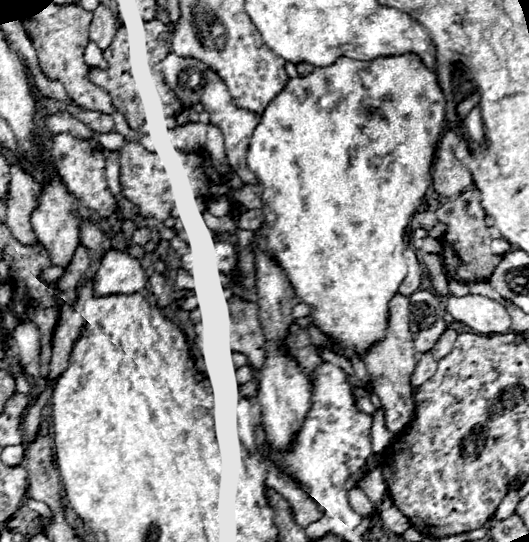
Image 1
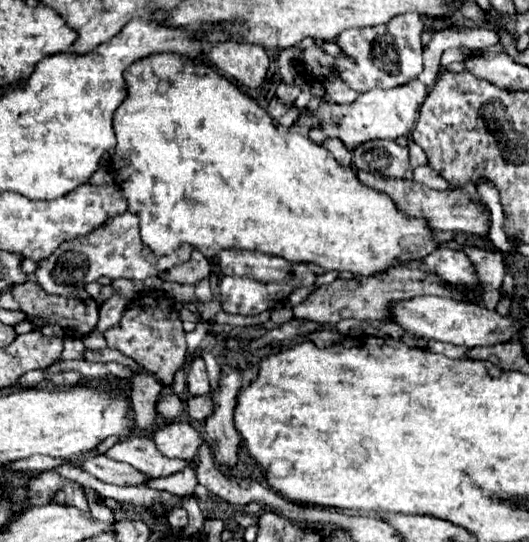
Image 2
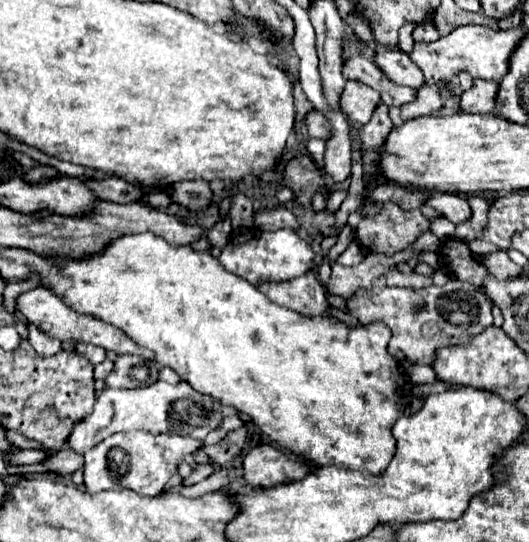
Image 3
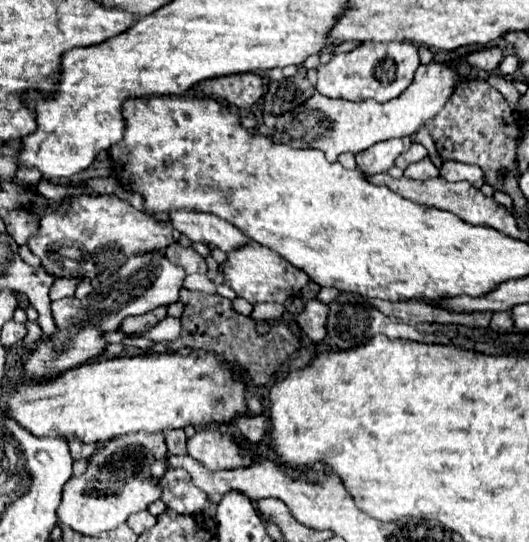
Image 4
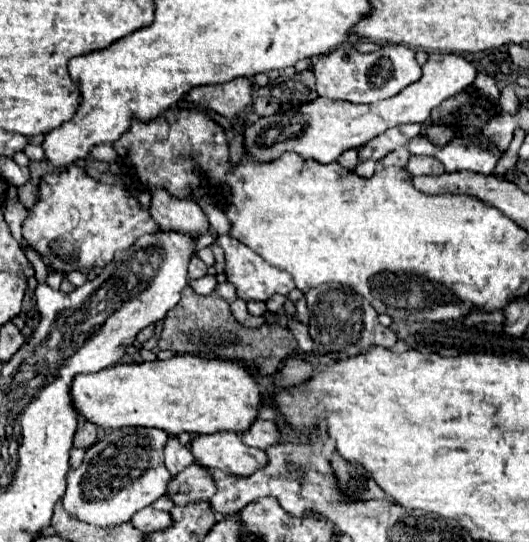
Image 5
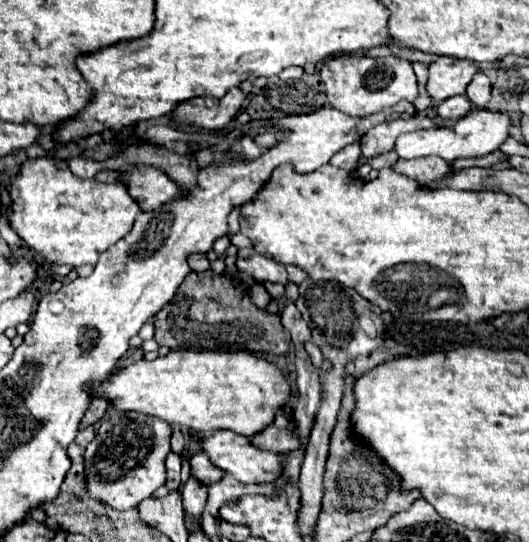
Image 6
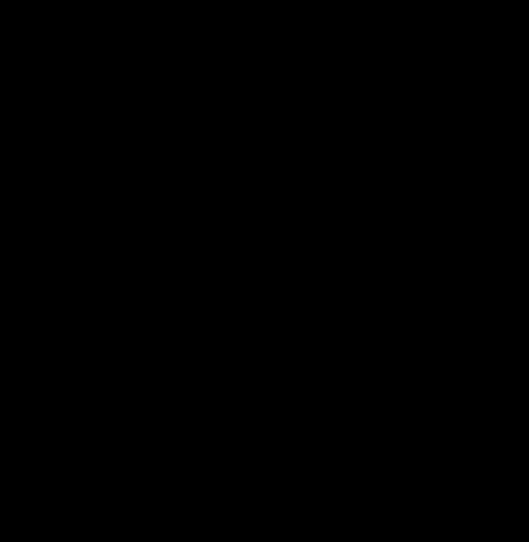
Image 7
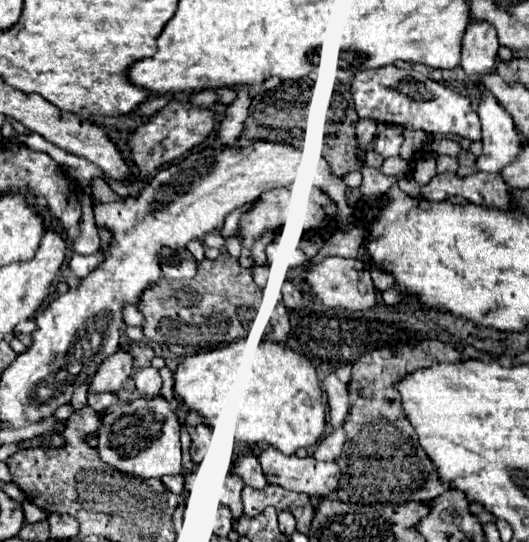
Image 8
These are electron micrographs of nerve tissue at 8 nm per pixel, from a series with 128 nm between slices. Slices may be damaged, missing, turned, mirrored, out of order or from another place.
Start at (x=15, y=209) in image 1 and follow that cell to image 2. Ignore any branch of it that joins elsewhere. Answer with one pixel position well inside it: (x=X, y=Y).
(x=139, y=451)

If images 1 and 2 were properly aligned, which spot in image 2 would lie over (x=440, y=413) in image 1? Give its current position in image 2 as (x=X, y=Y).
(x=478, y=180)

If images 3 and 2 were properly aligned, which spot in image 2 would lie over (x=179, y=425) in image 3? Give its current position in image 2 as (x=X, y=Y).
(x=328, y=109)

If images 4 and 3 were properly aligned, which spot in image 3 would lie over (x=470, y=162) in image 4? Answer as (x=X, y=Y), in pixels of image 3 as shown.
(x=42, y=359)

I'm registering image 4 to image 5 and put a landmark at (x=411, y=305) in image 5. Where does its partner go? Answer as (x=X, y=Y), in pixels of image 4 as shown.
(x=415, y=301)

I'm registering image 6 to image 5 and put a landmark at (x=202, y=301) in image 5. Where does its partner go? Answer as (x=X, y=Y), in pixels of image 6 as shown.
(x=202, y=294)

